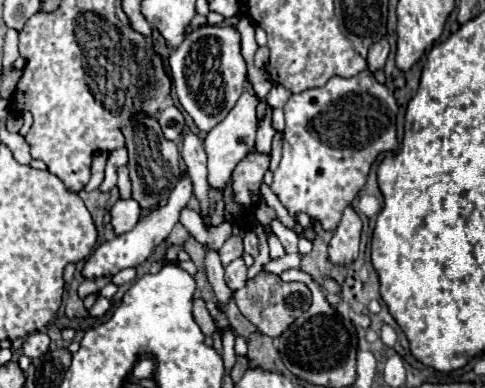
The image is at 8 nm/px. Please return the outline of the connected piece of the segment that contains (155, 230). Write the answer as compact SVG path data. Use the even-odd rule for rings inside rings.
M185 176L173 188L173 192L171 192L169 202L165 204L165 208L157 208L157 210L149 212L147 216L143 216L131 232L125 232L121 236L115 236L113 240L105 240L103 244L99 244L91 252L91 256L85 260L85 264L83 264L83 270L81 270L83 278L97 280L97 278L103 278L103 276L113 276L113 274L117 274L123 268L143 264L151 256L151 252L169 236L171 228L179 222L179 212L187 206L187 202L189 202L191 196L193 196L193 192L191 192L191 180L187 180L187 176Z

